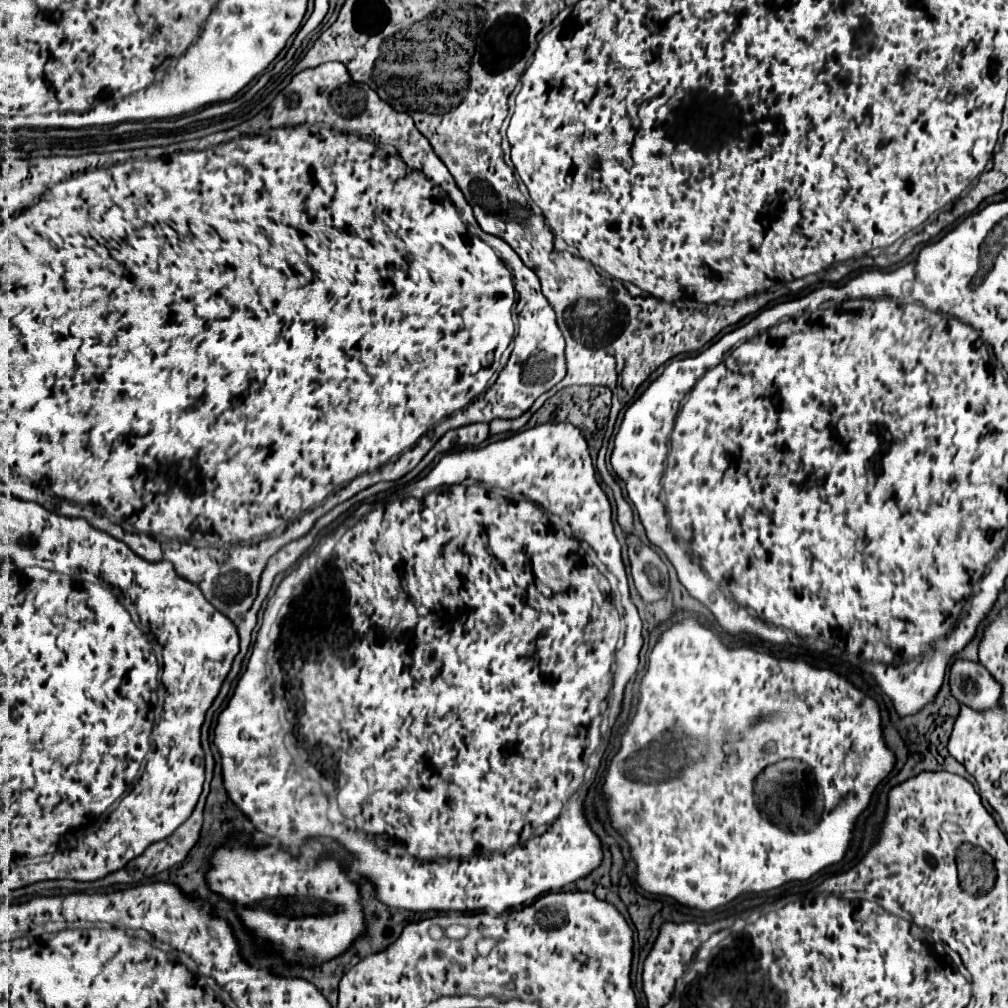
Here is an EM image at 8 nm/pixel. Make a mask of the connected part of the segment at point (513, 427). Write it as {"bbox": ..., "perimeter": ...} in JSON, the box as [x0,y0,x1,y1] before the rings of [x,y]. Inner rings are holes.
{"bbox":[490,420,524,434],"perimeter":[[[492,420],[490,422],[490,434],[502,434],[502,432],[518,432],[524,424],[520,420]]]}

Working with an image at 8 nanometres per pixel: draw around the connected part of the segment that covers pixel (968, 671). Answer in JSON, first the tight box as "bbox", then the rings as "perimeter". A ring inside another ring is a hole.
{"bbox":[950,660,1002,710],"perimeter":[[[956,660],[950,668],[950,692],[960,704],[974,710],[986,710],[998,704],[1002,690],[982,664]]]}

